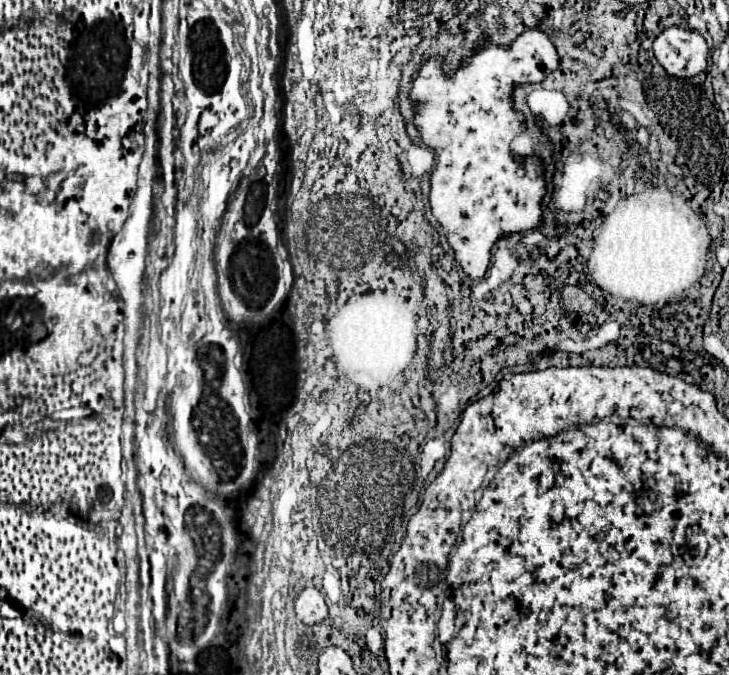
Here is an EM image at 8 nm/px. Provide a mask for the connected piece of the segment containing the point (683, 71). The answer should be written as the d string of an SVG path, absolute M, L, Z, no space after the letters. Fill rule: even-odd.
M670 27L664 29L654 41L654 55L658 63L674 77L694 77L708 65L706 39L690 29Z

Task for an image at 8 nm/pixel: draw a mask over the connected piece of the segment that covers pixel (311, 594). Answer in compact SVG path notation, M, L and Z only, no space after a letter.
M306 587L300 595L306 595L306 597L296 599L296 617L306 625L322 623L328 615L328 607L324 603L324 597L320 597L322 593L314 587Z

